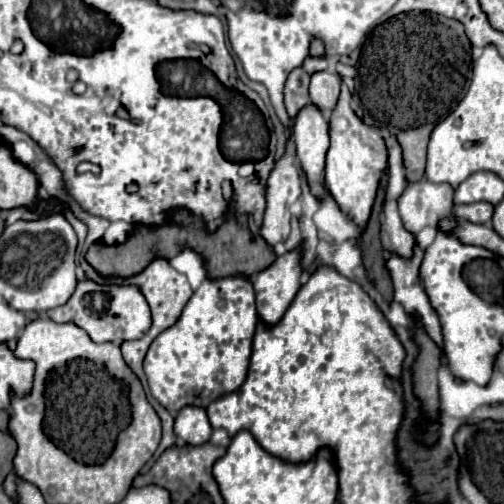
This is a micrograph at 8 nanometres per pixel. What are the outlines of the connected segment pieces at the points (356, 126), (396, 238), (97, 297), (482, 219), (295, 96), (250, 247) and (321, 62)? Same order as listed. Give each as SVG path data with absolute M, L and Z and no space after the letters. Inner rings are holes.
M343 84L339 102L329 118L331 146L327 150L325 162L325 186L331 192L337 206L341 208L341 212L345 212L357 226L363 228L369 220L381 174L387 168L387 146L377 130L369 128L357 118L357 114L349 106L349 100L351 94Z
M387 200L383 210L385 210L385 224L387 224L387 234L391 238L391 244L393 244L393 252L397 256L409 258L411 248L415 244L415 236L403 228L401 218L399 218L397 200Z
M87 278L77 284L77 290L67 304L49 310L47 316L59 324L71 322L83 328L93 342L121 344L125 340L137 340L151 326L151 310L145 298L141 298L141 292L137 290L137 286L113 286L113 284L101 286Z
M475 202L475 204L465 204L465 206L455 206L453 214L473 224L489 224L493 216L493 206L489 202Z
M301 66L295 68L295 70L287 76L285 92L283 92L283 94L285 94L285 108L287 108L287 114L289 114L291 120L297 116L297 112L301 110L301 106L311 104L307 86L309 86L309 74L307 74Z
M177 210L173 214L173 220L157 230L147 228L147 226L139 226L139 230L125 244L117 244L117 246L105 246L103 242L93 244L89 248L85 260L101 276L129 278L129 276L143 272L155 258L171 260L173 256L177 256L185 248L191 248L193 252L201 254L201 258L205 260L205 270L207 270L209 280L227 278L227 276L243 276L249 280L255 274L259 274L261 270L269 268L277 258L275 252L269 246L265 246L263 238L259 238L259 242L257 242L257 238L253 238L253 234L249 232L249 228L241 226L237 222L237 218L231 214L227 214L225 224L215 234L209 234L205 230L205 224L199 218L189 218L189 214L185 214L183 210Z
M309 56L309 58L305 58L305 62L303 62L303 68L305 68L309 74L313 74L313 72L317 72L317 70L325 70L327 66L329 66L329 62L327 62L325 56Z

